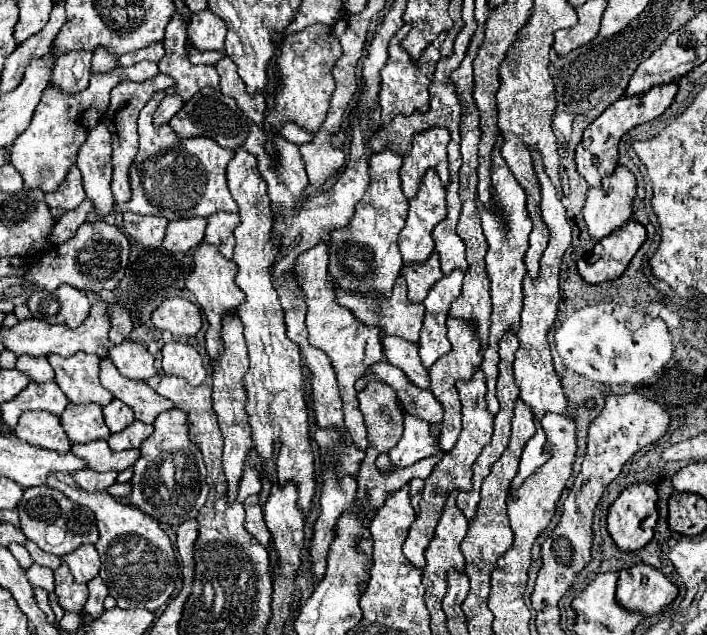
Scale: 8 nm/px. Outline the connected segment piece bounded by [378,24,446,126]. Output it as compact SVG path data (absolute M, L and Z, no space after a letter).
M404 24L394 34L394 38L390 40L390 48L388 48L388 54L390 54L388 62L382 68L382 72L380 72L380 94L378 94L380 110L382 110L382 122L380 122L380 126L390 124L392 118L398 116L398 114L410 116L414 112L422 112L424 114L428 110L428 98L430 98L428 96L428 86L432 84L436 64L440 60L440 44L446 38L446 32L440 32L440 36L422 52L422 56L418 60L412 60L410 54L400 46L400 42L408 34L408 30L410 30L410 24Z

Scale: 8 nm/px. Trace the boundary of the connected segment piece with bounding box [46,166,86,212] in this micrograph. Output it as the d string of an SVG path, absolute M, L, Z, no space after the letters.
M76 166L70 168L70 174L66 176L66 180L56 188L56 192L46 194L46 204L50 208L56 210L64 210L70 212L74 210L82 200L86 198L84 188L82 188L82 174Z

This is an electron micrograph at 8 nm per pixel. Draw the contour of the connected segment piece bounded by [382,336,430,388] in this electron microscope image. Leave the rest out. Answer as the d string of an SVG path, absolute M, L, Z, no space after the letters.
M384 336L384 354L386 360L394 366L398 366L400 370L404 370L404 374L420 388L428 388L430 386L430 376L428 370L422 366L422 360L418 356L418 344L406 342L402 338L394 338L394 336Z

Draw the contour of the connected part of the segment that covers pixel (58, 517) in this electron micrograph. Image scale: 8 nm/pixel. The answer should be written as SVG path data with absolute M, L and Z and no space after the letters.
M48 486L26 488L16 510L20 514L20 528L26 534L26 538L38 544L40 550L50 552L54 556L64 556L82 544L98 542L98 528L96 528L94 512L86 506L70 502L62 492L52 490Z

